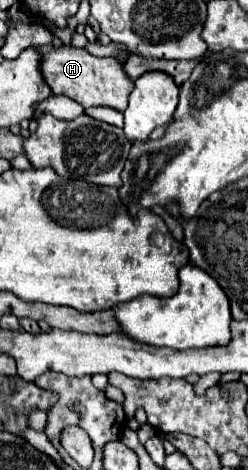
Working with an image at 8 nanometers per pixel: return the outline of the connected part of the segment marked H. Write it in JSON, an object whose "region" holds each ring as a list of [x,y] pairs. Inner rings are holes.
{"region":[[[42,46],[38,50],[42,50],[42,74],[52,88],[52,94],[64,94],[84,108],[108,106],[120,112],[126,110],[134,82],[126,76],[122,62],[118,62],[116,58],[96,58],[84,48],[74,46],[62,46],[58,50],[52,46]]]}

